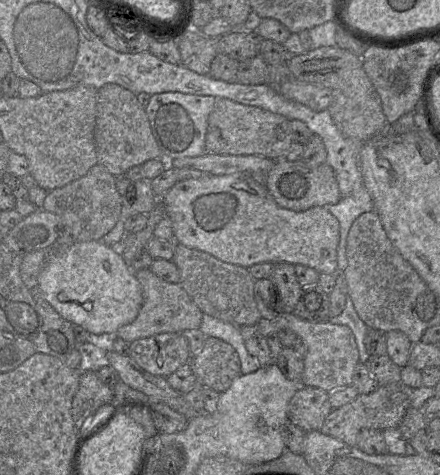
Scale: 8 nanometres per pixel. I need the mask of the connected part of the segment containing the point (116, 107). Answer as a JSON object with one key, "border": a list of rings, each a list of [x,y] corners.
{"border":[[[106,84],[97,90],[95,146],[98,164],[119,177],[134,166],[163,158],[145,112],[137,95],[118,84]]]}

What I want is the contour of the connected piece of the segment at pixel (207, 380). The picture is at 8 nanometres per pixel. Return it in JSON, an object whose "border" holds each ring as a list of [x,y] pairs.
{"border":[[[206,337],[201,349],[190,361],[199,387],[224,393],[241,375],[241,363],[232,345],[216,337]]]}

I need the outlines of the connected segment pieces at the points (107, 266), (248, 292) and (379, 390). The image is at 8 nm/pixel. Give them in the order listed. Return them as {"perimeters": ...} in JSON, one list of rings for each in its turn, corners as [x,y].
{"perimeters":[[[[102,241],[78,242],[64,250],[48,251],[38,276],[38,287],[45,301],[65,320],[96,335],[115,336],[121,326],[136,319],[143,303],[143,292],[135,271],[125,262],[118,248]]],[[[176,243],[172,261],[180,271],[180,284],[204,314],[238,327],[255,326],[262,319],[255,300],[255,282],[248,268],[223,262],[213,255]]],[[[380,385],[369,394],[359,394],[351,402],[332,409],[325,419],[321,433],[338,439],[349,446],[356,446],[359,434],[364,429],[384,431],[390,428],[398,428],[407,410],[410,408],[408,396],[400,385]]]]}

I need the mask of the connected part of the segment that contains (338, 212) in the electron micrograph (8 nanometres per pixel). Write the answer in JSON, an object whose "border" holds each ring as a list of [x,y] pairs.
{"border":[[[361,186],[355,188],[349,196],[342,197],[338,203],[322,207],[326,207],[339,221],[337,263],[338,270],[344,271],[347,267],[346,246],[350,227],[358,216],[374,210],[372,196],[364,186]]]}

